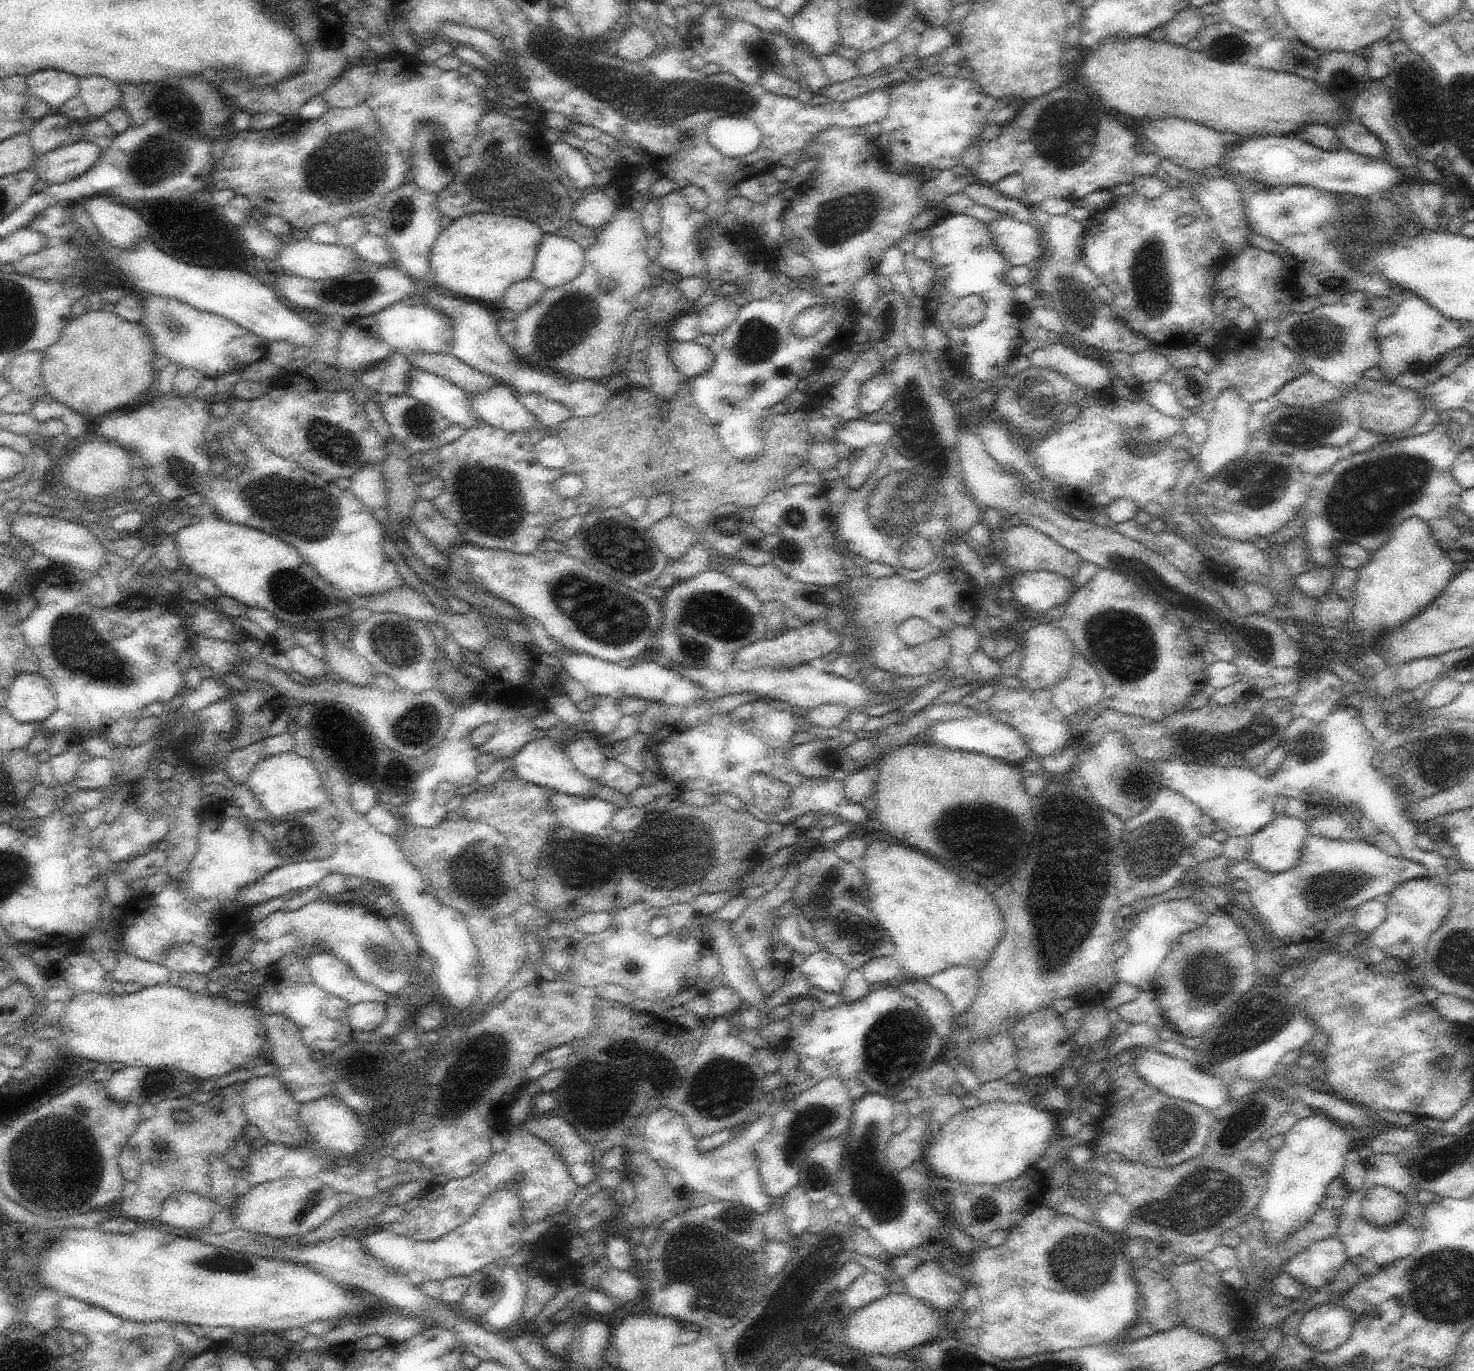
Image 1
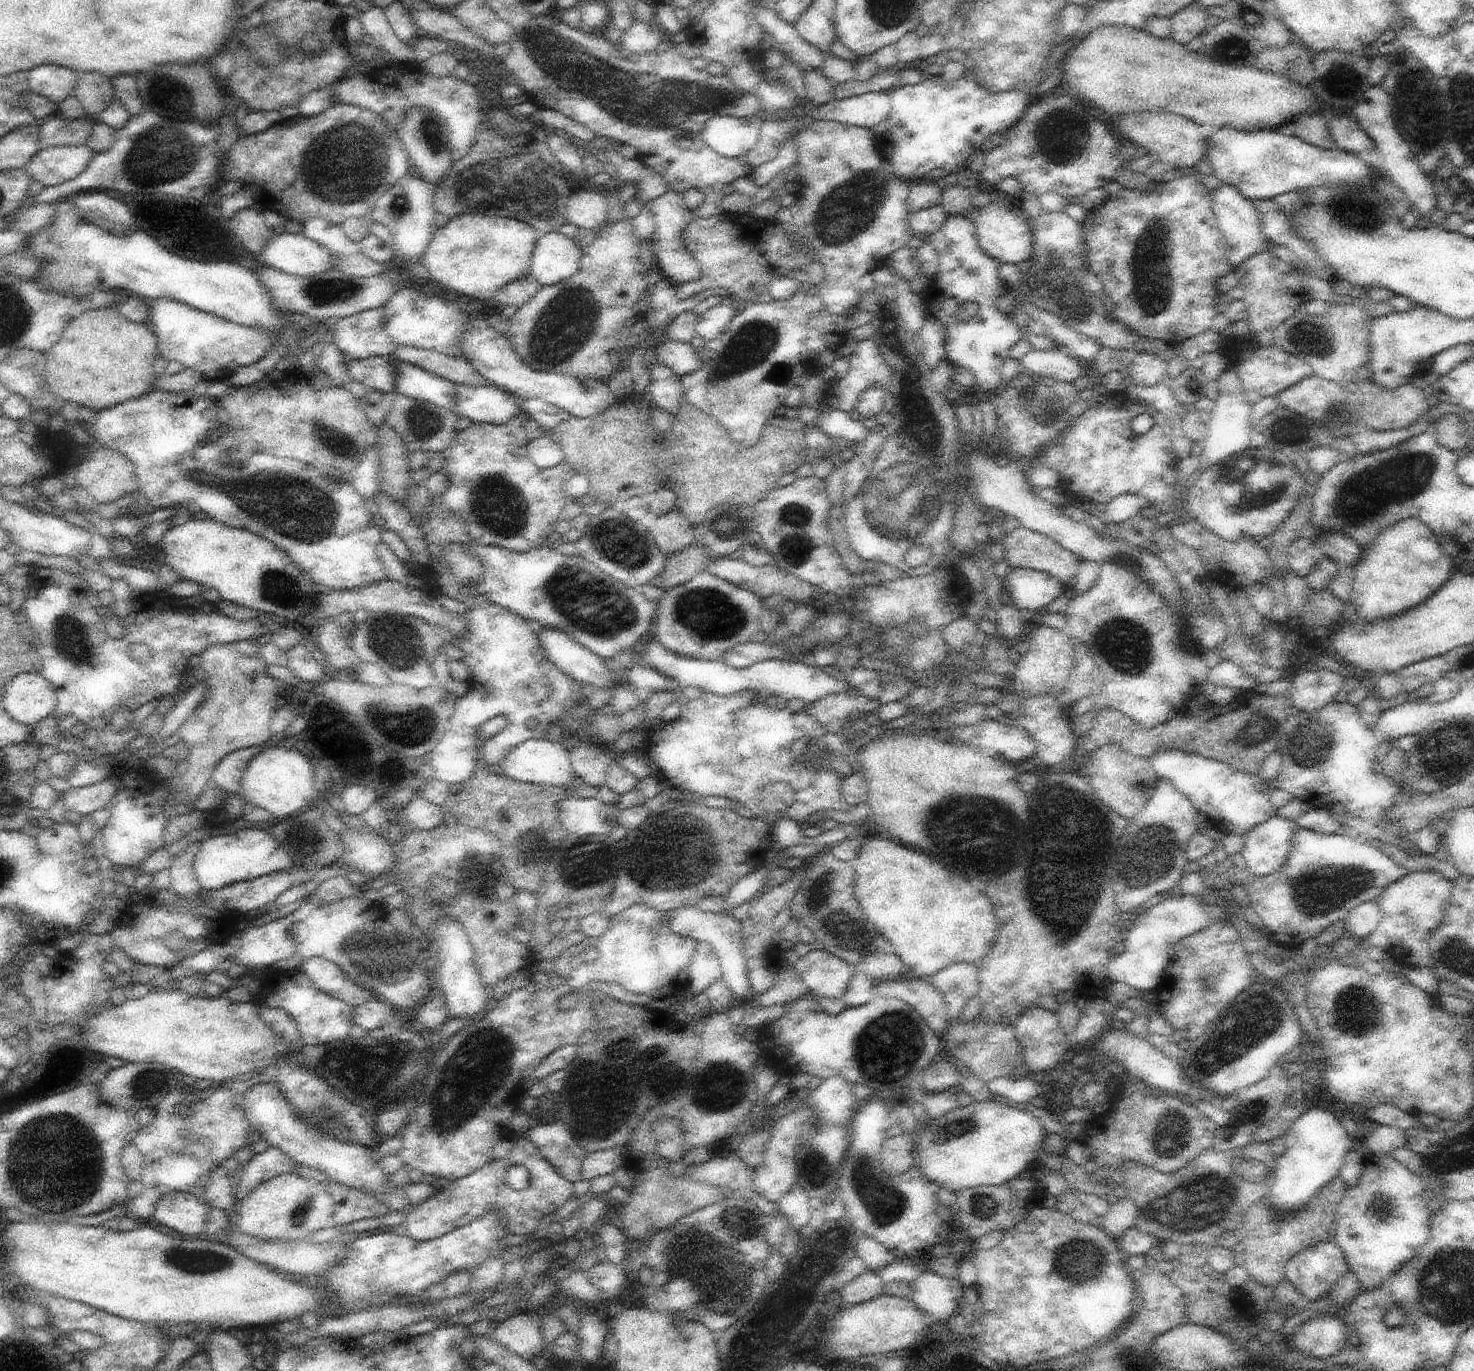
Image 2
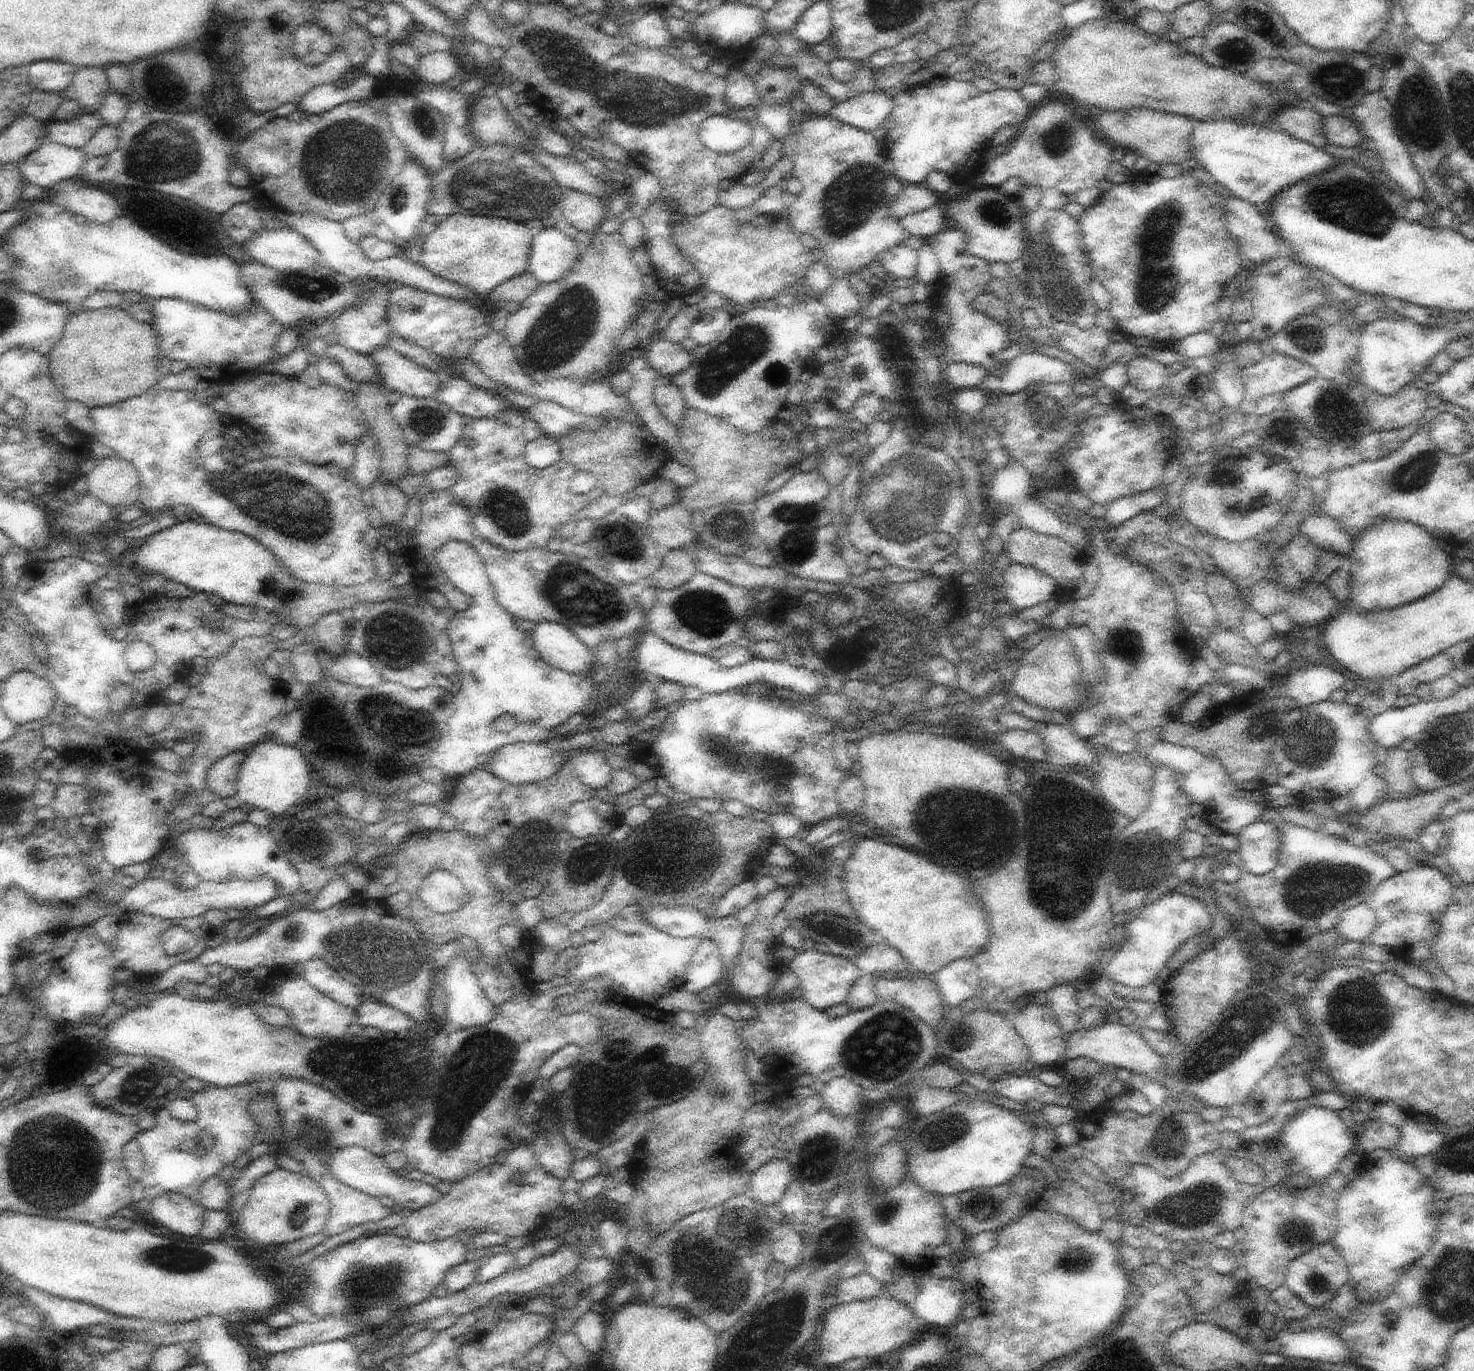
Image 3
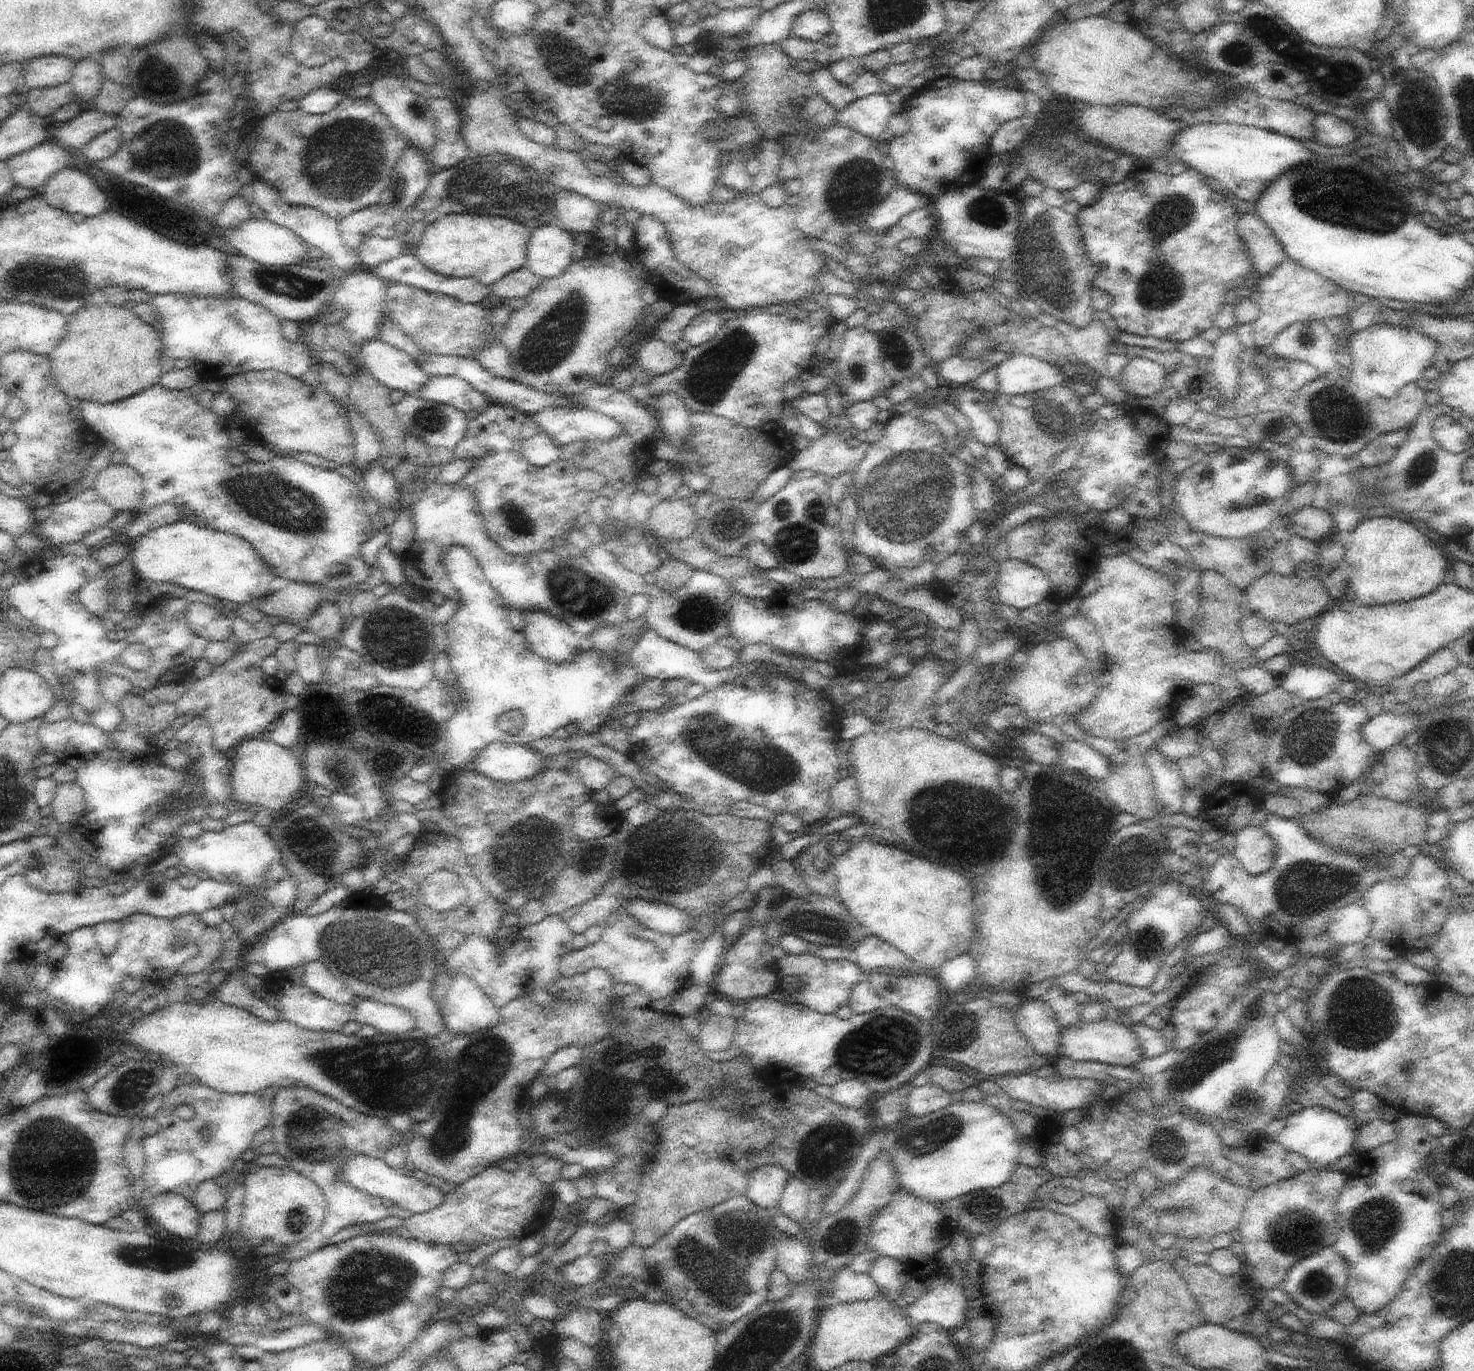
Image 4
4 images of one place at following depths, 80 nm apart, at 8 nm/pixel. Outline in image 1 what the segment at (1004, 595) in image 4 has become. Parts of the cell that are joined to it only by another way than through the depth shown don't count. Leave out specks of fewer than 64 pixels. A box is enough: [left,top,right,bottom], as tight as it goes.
[1013,571,1078,614]

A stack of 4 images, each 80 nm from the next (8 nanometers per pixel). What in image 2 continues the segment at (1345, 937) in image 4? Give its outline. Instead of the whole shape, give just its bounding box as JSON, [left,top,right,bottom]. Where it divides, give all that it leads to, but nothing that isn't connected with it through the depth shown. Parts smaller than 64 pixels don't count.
[1344,901,1382,938]

